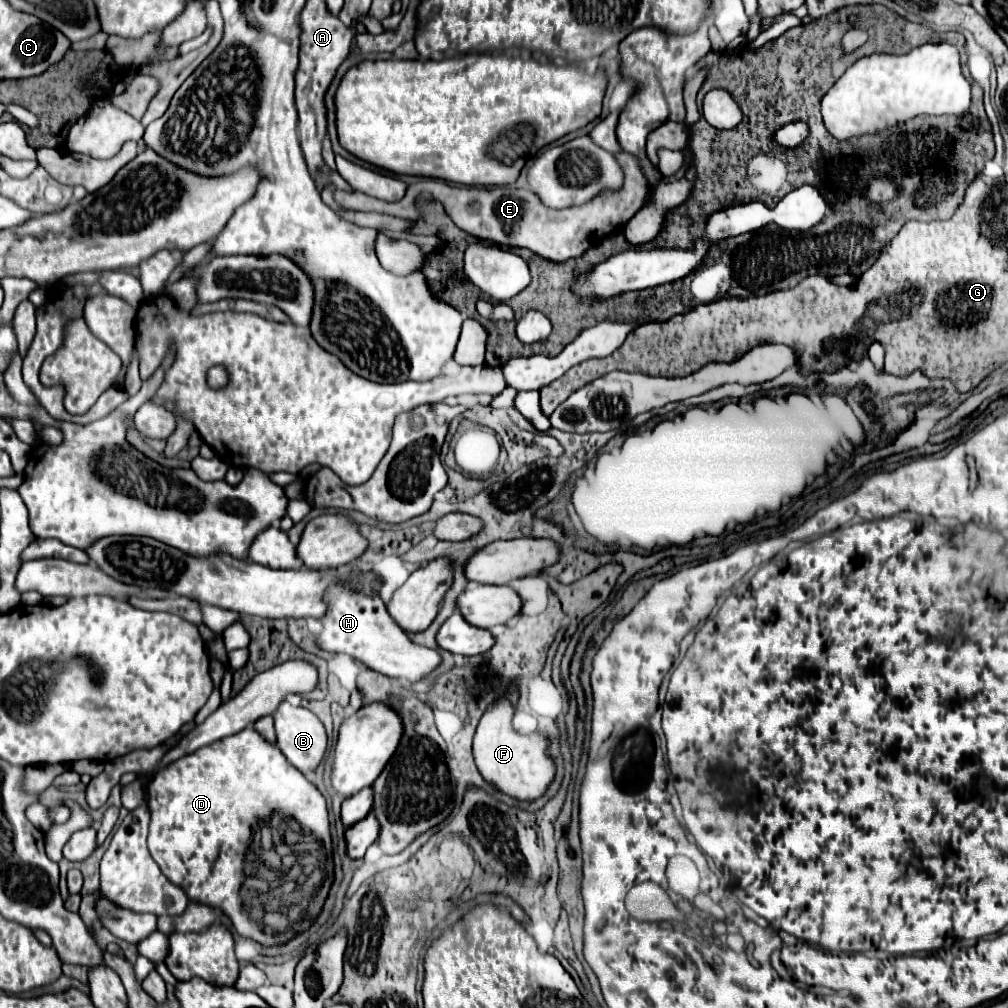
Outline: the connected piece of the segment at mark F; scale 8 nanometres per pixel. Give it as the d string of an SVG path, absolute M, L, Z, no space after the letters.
M510 689L510 693L500 699L484 717L480 719L480 725L476 729L474 737L474 759L476 767L484 775L486 781L494 783L498 789L506 791L508 795L520 799L520 801L532 801L538 795L542 795L548 787L548 783L554 779L554 763L548 757L548 741L540 733L532 733L528 737L518 735L512 731L512 715L516 707L516 691Z

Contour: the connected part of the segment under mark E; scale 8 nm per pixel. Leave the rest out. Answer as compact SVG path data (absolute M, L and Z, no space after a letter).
M614 153L616 161L620 163L624 171L624 183L616 191L602 191L598 193L592 201L578 205L578 207L566 207L560 211L554 209L544 209L540 205L540 199L528 191L528 189L514 189L514 187L496 187L496 189L478 189L478 187L452 187L436 179L426 179L408 185L408 191L404 199L396 203L384 203L380 199L356 193L356 191L344 191L336 189L334 191L334 201L342 205L344 209L354 209L354 211L374 211L374 213L386 213L402 219L416 219L416 207L414 201L420 195L420 191L428 191L434 199L438 199L452 221L466 233L478 237L478 239L488 239L498 245L506 247L526 247L534 251L536 255L550 259L550 261L568 261L572 257L580 257L586 249L592 245L598 245L608 233L614 233L622 229L630 217L640 209L650 203L652 190L648 191L646 197L646 181L644 175L640 173L640 167L628 153Z

